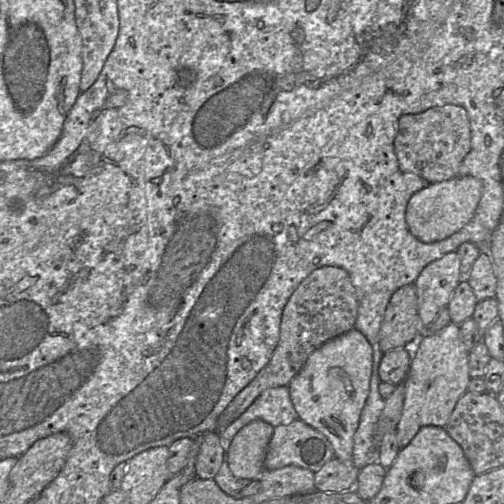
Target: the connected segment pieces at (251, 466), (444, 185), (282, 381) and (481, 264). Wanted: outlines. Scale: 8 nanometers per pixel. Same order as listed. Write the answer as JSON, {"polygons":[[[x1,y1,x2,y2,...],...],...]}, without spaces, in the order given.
{"polygons":[[[254,420,238,431,228,451,228,466,235,477,259,478,273,431,274,427,262,420]],[[471,175,455,176,449,180,429,184,411,196,405,212,406,222,412,233,422,241,443,240,474,218,482,193,482,182]],[[324,266,311,272,299,284,283,309,279,341,269,362,220,414,216,431,225,430,263,391,288,386,313,351,354,328,357,313,357,293,346,270]],[[480,253,478,258,474,262,472,269,470,273,468,274,468,276,463,277,462,279,468,280,478,301,485,300,486,298,496,296,497,279,495,276,492,259,489,253]]]}

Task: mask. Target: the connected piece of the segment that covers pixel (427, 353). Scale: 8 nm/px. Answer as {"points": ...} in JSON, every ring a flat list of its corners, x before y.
{"points":[[450,322,437,333,420,335,417,350,403,385,405,398,400,421,397,425,397,440,400,449,406,447,422,427,445,427,459,398,468,391,469,351,462,339,460,326]]}

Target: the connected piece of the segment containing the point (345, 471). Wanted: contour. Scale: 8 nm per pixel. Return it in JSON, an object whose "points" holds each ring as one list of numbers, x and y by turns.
{"points":[[334,457,314,474,315,489,320,492,352,490,359,471,360,469,352,461,343,461]]}

